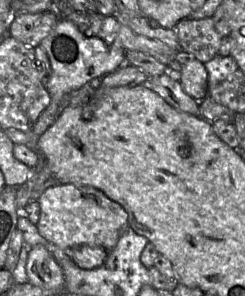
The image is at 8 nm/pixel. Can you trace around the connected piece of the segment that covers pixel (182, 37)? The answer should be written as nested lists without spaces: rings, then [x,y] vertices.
[[[212,18],[181,20],[174,31],[181,51],[191,54],[201,63],[218,55],[222,38],[215,30]]]

